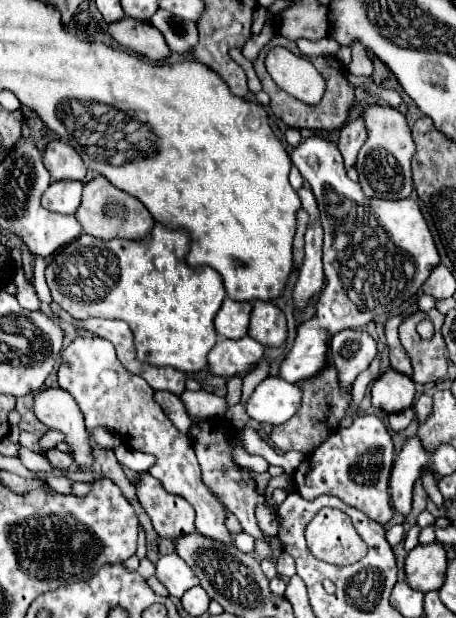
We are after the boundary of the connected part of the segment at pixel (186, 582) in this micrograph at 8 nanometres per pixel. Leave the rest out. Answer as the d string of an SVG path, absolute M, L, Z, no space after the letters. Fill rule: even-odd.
M177 553L163 555L156 563L155 575L167 587L171 597L181 597L187 589L199 583L197 575L193 575L193 571Z

